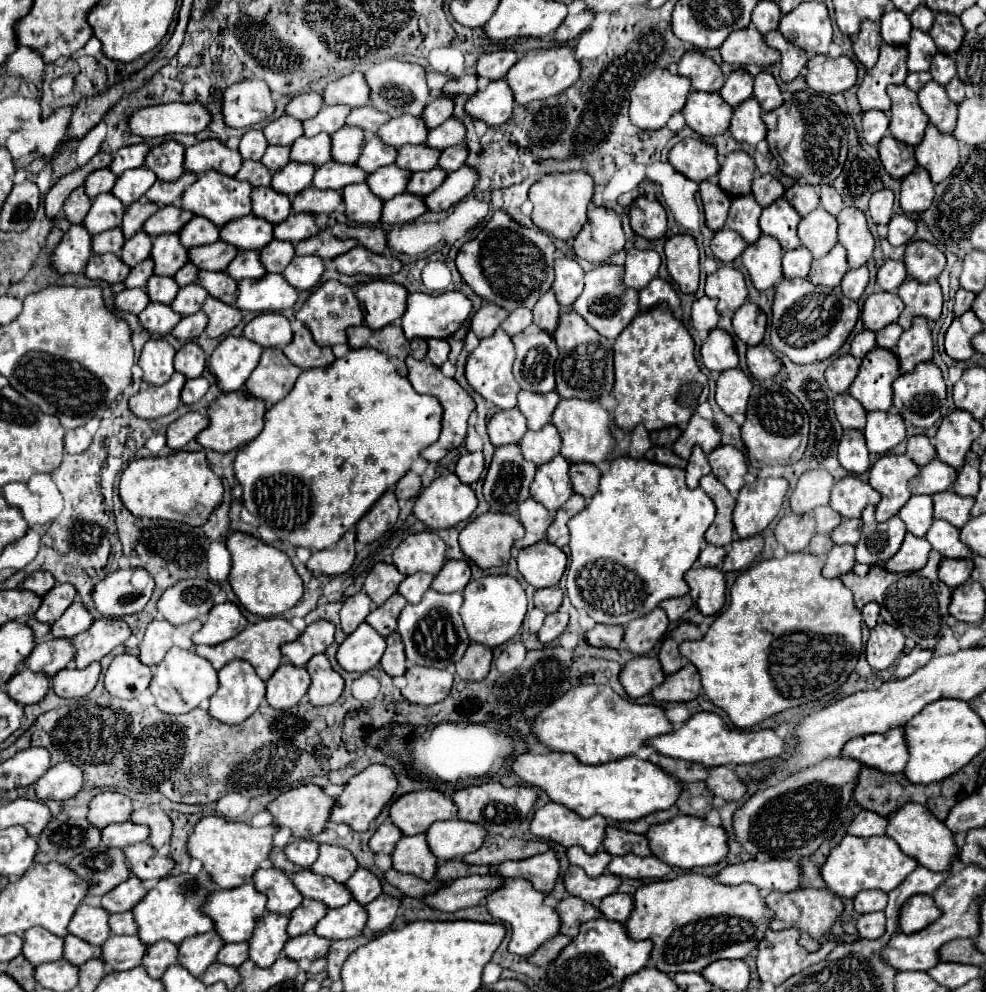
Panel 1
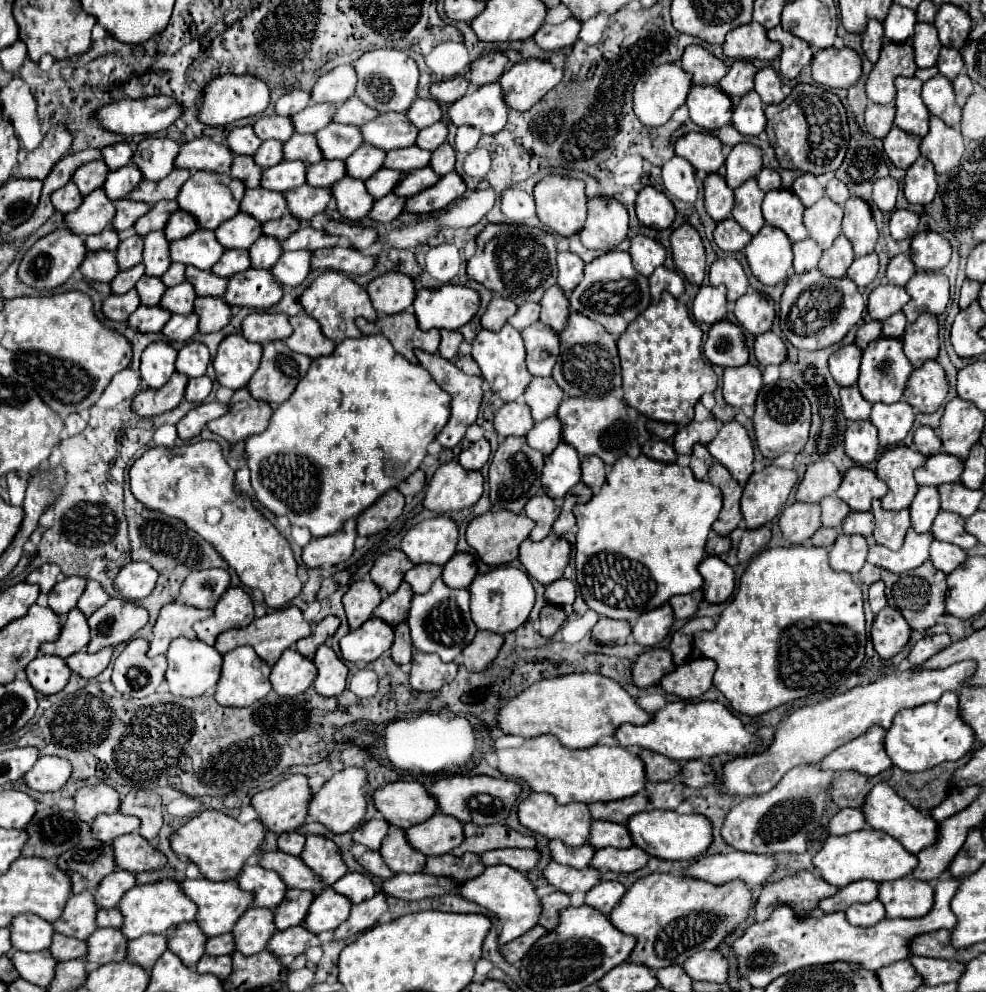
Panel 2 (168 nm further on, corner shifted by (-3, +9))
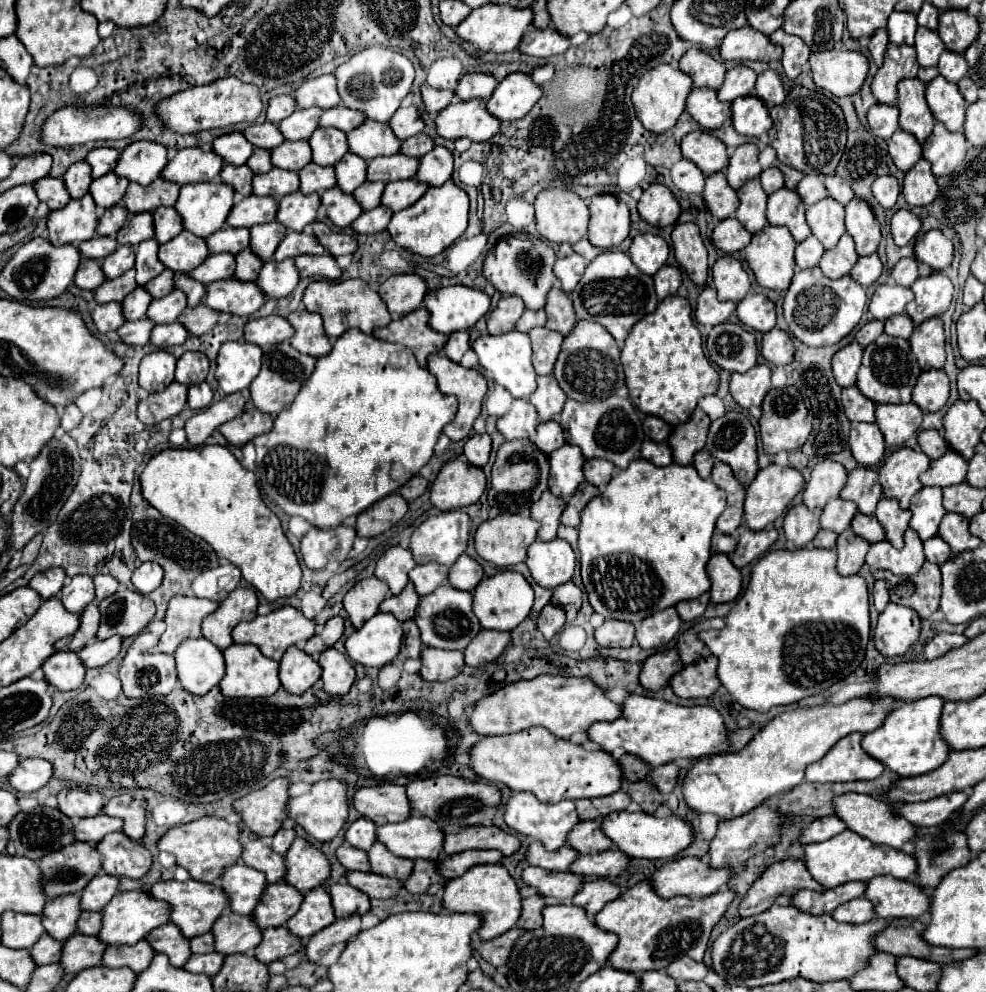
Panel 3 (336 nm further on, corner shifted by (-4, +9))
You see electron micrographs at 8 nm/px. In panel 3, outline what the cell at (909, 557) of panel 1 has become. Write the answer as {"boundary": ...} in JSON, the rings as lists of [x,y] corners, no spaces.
{"boundary":[[[911,529],[905,531],[905,547],[899,551],[889,541],[871,545],[865,563],[875,569],[889,569],[895,575],[915,575],[925,561],[923,541]]]}

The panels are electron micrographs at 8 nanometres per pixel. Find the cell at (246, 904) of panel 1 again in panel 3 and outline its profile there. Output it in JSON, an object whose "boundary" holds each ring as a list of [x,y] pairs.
{"boundary":[[[180,866],[177,867],[173,879],[155,883],[147,893],[153,899],[161,899],[169,903],[171,923],[175,923],[187,939],[211,931],[211,923],[215,923],[215,919],[223,913],[223,909],[227,909],[227,895],[223,895],[223,889],[217,883],[201,883],[201,881],[190,879],[188,871]]]}

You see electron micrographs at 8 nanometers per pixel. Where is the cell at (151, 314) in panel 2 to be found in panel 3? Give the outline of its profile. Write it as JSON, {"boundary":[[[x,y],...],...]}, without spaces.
{"boundary":[[[139,319],[139,323],[125,323],[117,329],[117,335],[127,345],[147,345],[149,333],[155,325],[149,319]]]}

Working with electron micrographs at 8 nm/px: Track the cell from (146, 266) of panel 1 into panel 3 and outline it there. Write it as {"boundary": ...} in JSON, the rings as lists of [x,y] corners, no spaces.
{"boundary":[[[129,269],[127,273],[119,275],[115,279],[103,281],[101,287],[95,289],[95,303],[111,303],[111,301],[121,303],[135,287],[137,287],[135,269]]]}

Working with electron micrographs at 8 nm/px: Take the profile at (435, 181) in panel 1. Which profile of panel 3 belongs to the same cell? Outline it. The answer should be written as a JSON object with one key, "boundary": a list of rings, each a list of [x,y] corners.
{"boundary":[[[405,179],[399,183],[387,183],[385,191],[381,195],[381,205],[391,209],[393,213],[403,211],[411,207],[429,187],[425,183],[419,183],[417,179]]]}

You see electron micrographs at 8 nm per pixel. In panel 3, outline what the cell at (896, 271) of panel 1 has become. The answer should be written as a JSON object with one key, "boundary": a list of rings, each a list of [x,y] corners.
{"boundary":[[[901,259],[891,269],[891,279],[903,287],[911,287],[917,277],[919,277],[919,273],[917,273],[917,261],[915,259]]]}

